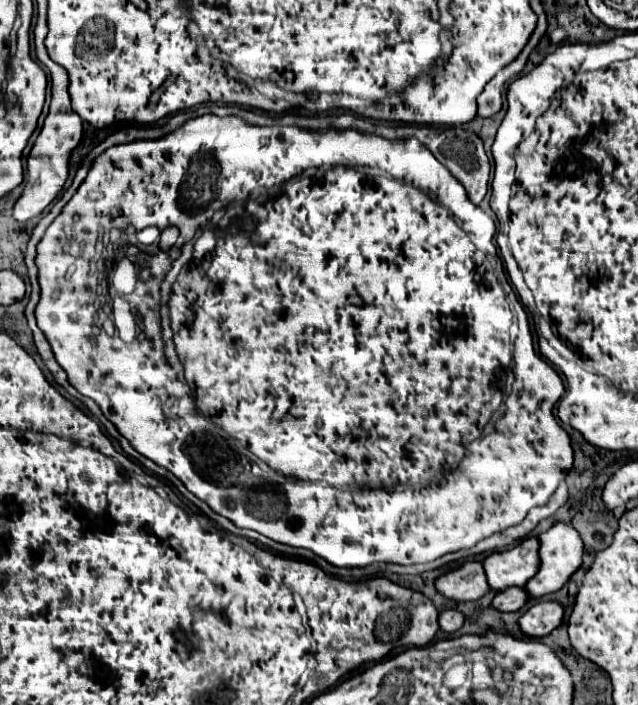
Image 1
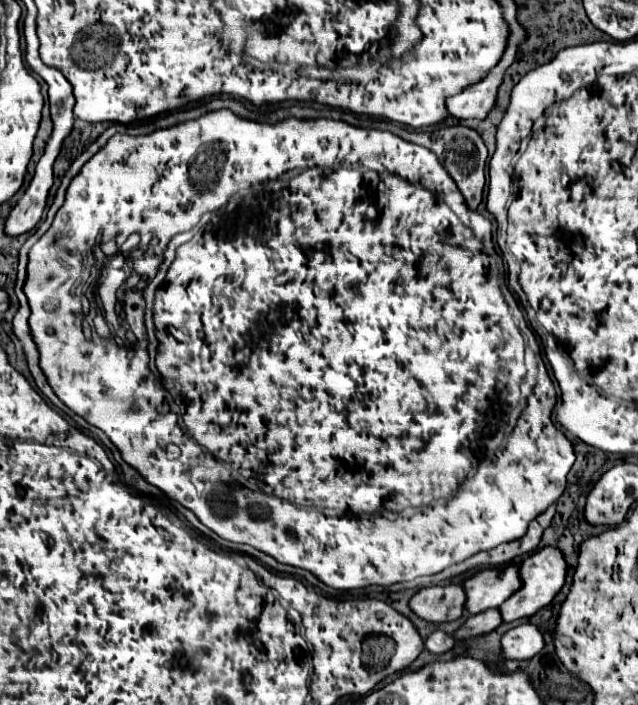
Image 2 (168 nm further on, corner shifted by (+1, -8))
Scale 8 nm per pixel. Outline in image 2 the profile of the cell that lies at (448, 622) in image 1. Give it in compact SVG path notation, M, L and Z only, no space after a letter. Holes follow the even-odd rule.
M432 631L426 639L426 649L432 651L432 653L444 653L448 649L454 647L454 637L446 631Z

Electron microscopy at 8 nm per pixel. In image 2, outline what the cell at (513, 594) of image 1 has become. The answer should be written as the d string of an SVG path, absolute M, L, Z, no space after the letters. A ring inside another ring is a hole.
M488 609L488 611L482 611L482 613L478 613L478 615L468 617L468 621L454 633L454 637L456 637L456 639L478 637L478 635L484 635L484 633L494 631L500 623L502 623L500 611L498 611L498 609Z

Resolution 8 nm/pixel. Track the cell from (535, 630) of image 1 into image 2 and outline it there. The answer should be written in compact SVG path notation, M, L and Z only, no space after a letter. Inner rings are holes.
M522 623L518 627L512 627L502 637L502 653L508 659L530 659L536 653L540 653L544 647L544 635L538 625L534 623Z

